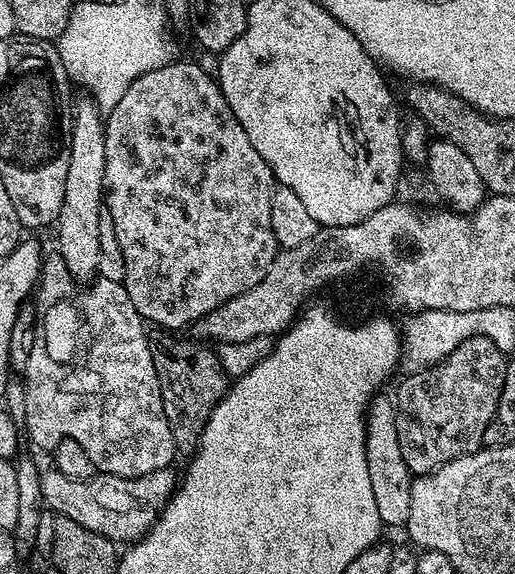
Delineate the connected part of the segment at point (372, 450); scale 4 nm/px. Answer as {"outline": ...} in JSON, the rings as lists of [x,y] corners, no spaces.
{"outline":[[[377,396],[367,409],[365,457],[368,459],[368,477],[376,500],[377,514],[383,526],[400,529],[411,514],[411,483],[414,477],[400,452],[395,425],[397,410],[391,400],[389,402],[382,396]]]}

